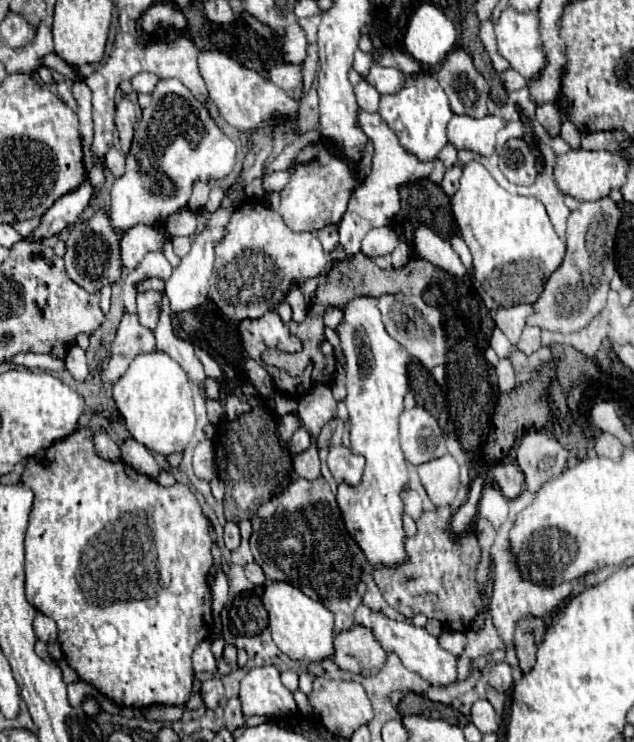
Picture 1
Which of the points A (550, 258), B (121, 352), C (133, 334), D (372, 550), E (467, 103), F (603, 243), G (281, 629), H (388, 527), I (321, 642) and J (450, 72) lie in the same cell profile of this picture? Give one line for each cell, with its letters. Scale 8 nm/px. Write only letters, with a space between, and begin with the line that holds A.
A
B C
D H
E J
F
G I

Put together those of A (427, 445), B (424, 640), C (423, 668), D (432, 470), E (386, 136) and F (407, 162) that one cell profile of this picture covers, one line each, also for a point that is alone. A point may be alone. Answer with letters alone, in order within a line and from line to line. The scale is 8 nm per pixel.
A
B C
D
E F

